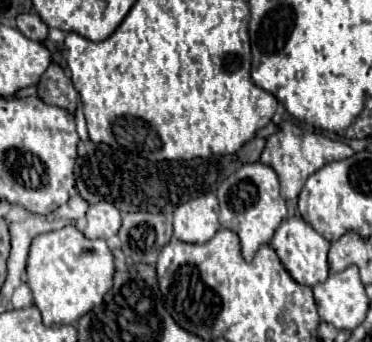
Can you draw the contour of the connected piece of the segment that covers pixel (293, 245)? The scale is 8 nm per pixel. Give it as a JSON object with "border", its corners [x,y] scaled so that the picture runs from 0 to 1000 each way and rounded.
{"border":[[[788,632],[788,637],[766,637],[755,649],[755,661],[745,667],[734,702],[728,702],[734,731],[750,743],[761,778],[772,784],[772,795],[820,836],[847,836],[858,825],[874,825],[874,813],[884,807],[884,772],[879,772],[879,737],[884,737],[884,708],[852,684],[841,673],[841,661],[831,661],[809,632]]]}

